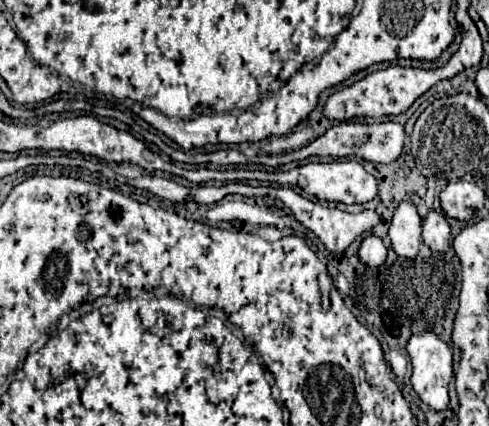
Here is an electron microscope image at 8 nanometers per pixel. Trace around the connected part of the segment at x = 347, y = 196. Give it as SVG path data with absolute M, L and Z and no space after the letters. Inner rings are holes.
M346 160L308 164L308 190L310 196L326 202L362 204L376 196L378 184L374 176L362 168L362 164Z

